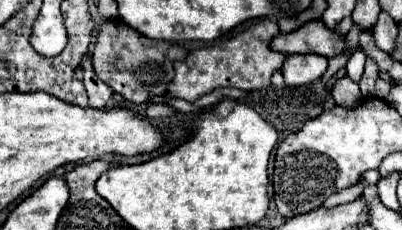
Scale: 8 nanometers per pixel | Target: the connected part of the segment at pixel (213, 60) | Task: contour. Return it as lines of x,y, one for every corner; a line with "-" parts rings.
260,20
258,24
250,26
248,30
240,32
238,36
226,40
218,46
204,46
198,50
192,50
186,60
174,62
174,80
170,86
170,96
182,98
188,102
196,102
200,96
212,92
214,88
234,86
242,90
264,90
272,82
272,74
282,68
286,62
286,54
274,52
270,48
270,42
274,36
278,36
278,24
272,20

